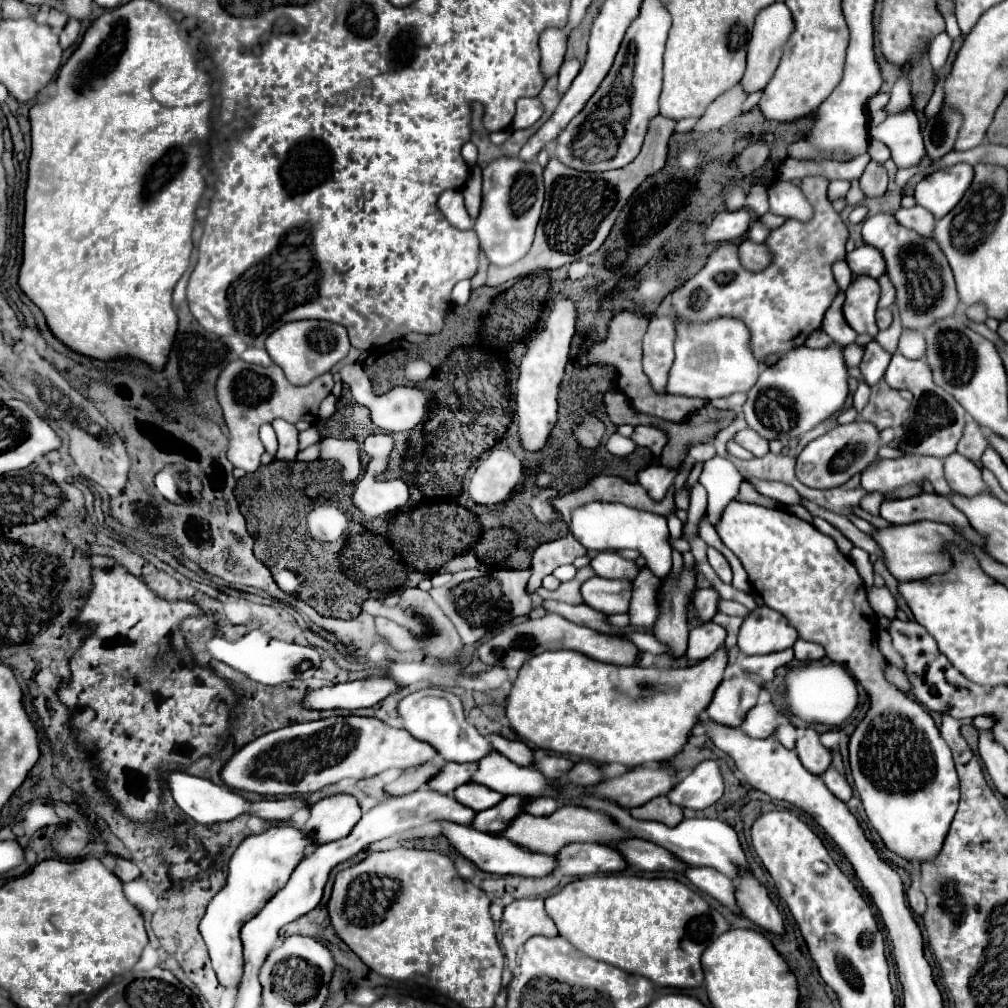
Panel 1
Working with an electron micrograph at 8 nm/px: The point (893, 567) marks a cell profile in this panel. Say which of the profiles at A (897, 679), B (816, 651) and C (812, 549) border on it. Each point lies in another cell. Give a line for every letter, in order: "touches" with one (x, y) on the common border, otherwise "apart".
A: apart
B: apart
C: apart

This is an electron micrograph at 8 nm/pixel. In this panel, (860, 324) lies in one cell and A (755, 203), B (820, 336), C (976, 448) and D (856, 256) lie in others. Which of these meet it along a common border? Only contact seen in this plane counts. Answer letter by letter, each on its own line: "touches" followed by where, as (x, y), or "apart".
A: apart
B: apart
C: apart
D: touches (866, 276)

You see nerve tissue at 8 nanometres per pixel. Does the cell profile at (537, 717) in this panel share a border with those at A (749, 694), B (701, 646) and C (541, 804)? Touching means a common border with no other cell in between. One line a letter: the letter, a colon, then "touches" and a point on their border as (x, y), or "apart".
A: touches (713, 693)
B: touches (709, 656)
C: apart

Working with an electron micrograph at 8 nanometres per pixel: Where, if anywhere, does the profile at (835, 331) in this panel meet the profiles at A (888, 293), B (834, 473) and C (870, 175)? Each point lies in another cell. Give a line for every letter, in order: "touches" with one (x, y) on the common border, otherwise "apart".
A: apart
B: apart
C: apart

